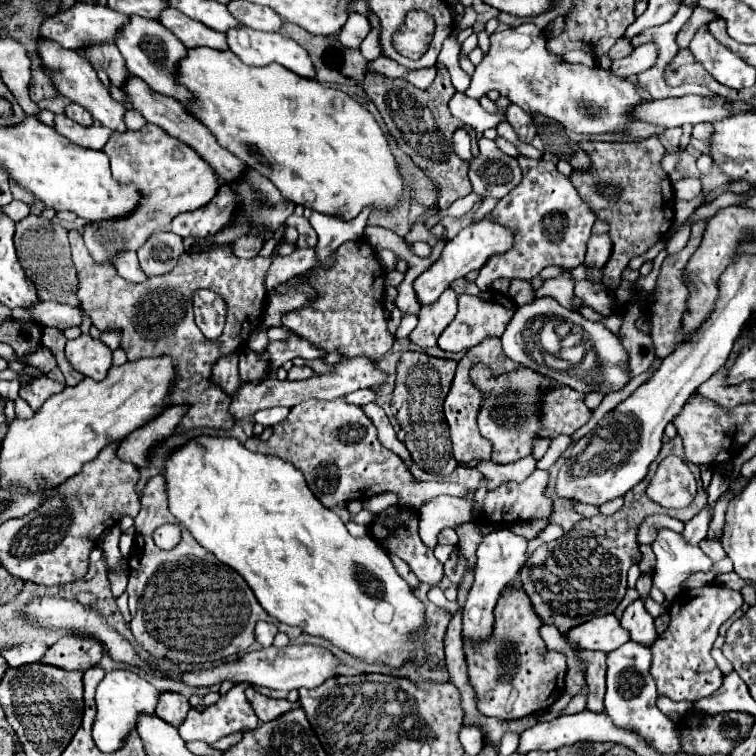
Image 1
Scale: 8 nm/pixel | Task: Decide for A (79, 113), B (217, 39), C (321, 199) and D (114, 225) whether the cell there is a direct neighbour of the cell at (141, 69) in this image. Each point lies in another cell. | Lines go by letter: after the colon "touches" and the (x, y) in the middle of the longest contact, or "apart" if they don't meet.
A: apart
B: touches (172, 33)
C: touches (181, 84)
D: apart

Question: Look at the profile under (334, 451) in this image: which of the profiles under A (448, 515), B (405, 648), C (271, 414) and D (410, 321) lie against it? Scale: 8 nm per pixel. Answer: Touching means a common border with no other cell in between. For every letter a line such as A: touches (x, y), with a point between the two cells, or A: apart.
A: touches (440, 495)
B: touches (296, 468)
C: touches (283, 420)
D: apart

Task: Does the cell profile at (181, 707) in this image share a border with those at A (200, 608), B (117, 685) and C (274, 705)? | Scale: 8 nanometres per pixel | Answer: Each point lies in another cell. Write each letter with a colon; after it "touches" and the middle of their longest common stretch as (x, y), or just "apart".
A: apart
B: touches (156, 701)
C: apart

